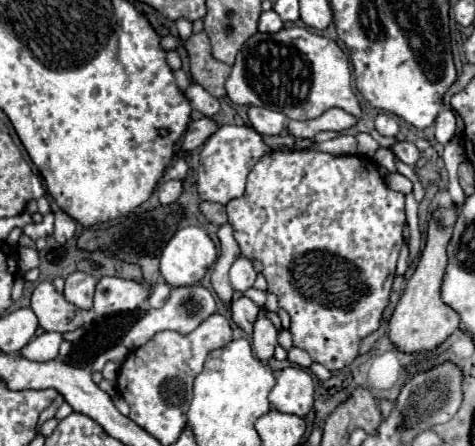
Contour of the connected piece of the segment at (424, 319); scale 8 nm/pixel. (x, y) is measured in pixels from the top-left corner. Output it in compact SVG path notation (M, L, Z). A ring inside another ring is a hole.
M457 205L449 209L437 209L433 213L433 219L429 221L429 231L427 231L427 243L425 243L425 249L421 251L421 259L415 267L415 273L407 281L407 287L395 307L393 317L389 319L389 333L387 333L389 341L403 353L433 351L459 327L459 315L441 301L441 293L439 293L443 271L447 265L445 249L451 239L457 215L459 215Z

